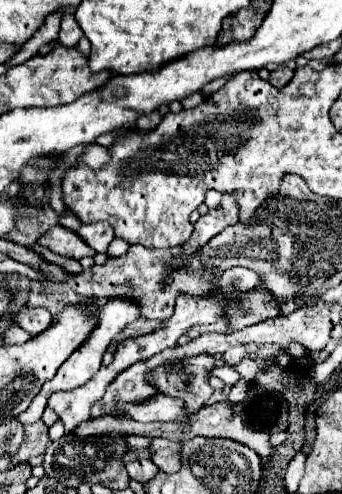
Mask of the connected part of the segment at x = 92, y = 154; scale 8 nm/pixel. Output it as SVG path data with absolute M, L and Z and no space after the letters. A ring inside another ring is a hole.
M89 144L87 150L83 152L83 156L79 156L79 162L83 162L83 164L87 164L89 168L97 170L97 168L103 168L103 166L109 162L109 152L107 152L107 148L103 148L103 146Z

